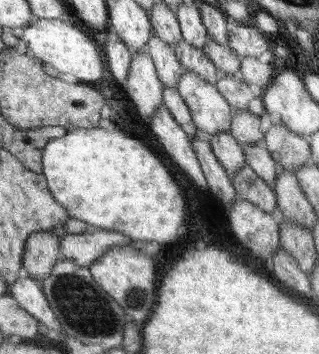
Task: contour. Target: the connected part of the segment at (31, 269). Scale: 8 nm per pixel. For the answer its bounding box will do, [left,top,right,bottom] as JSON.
[23,231,61,280]

